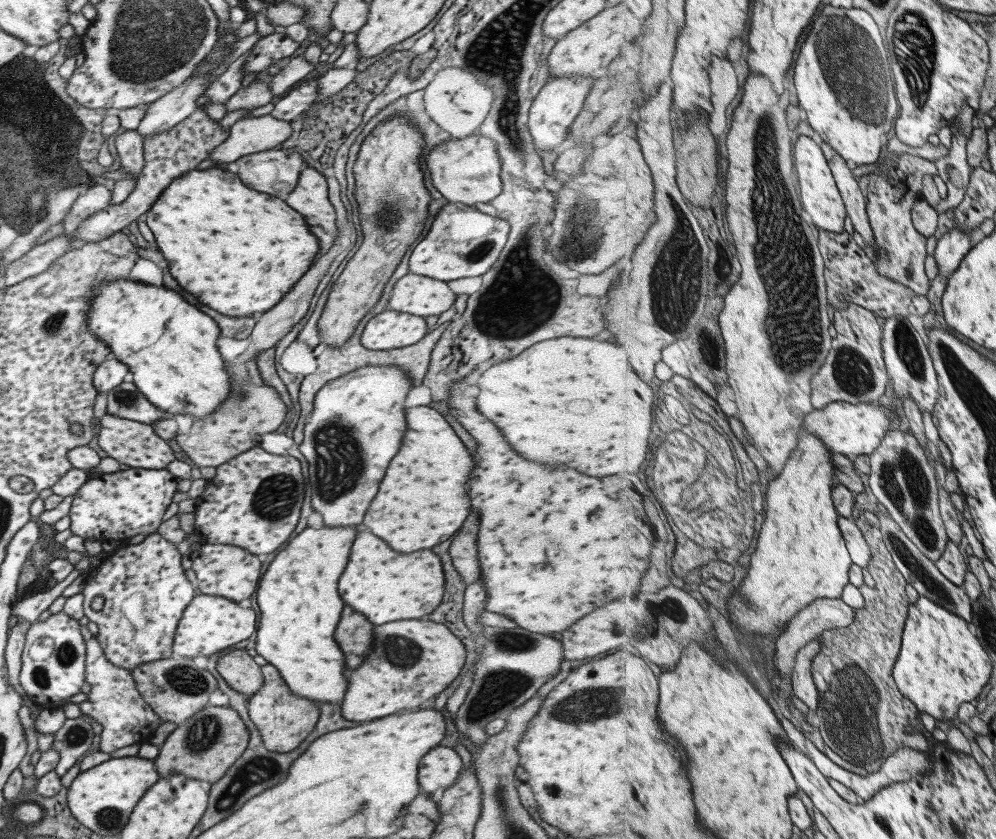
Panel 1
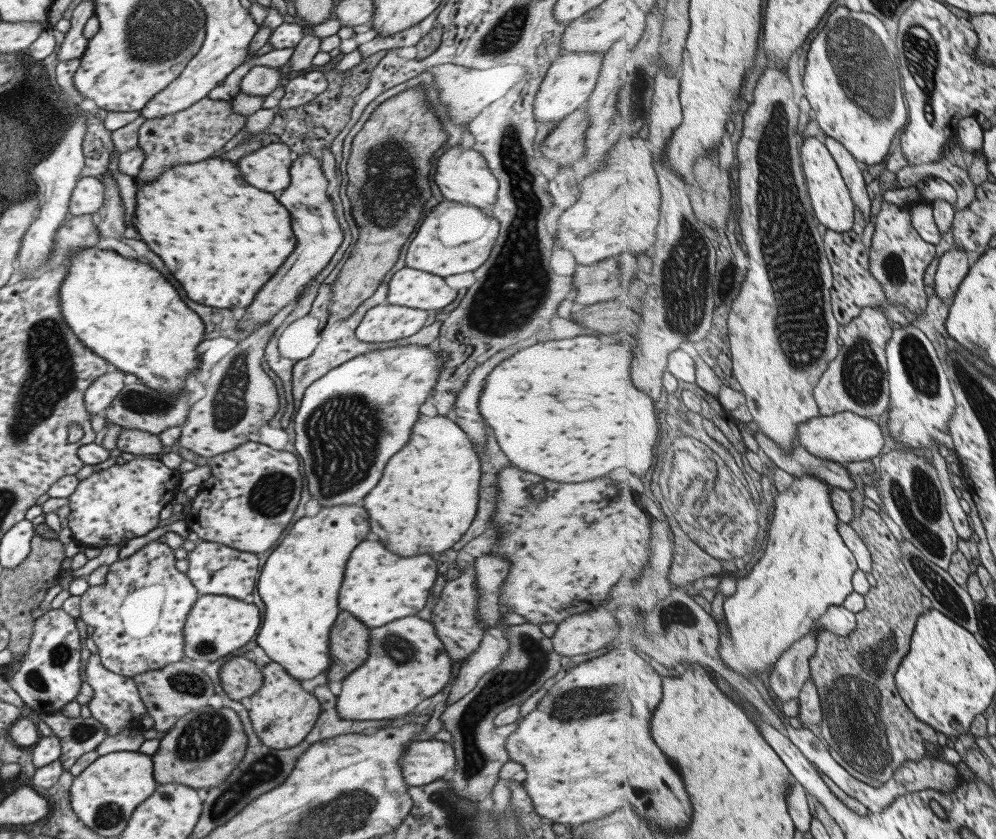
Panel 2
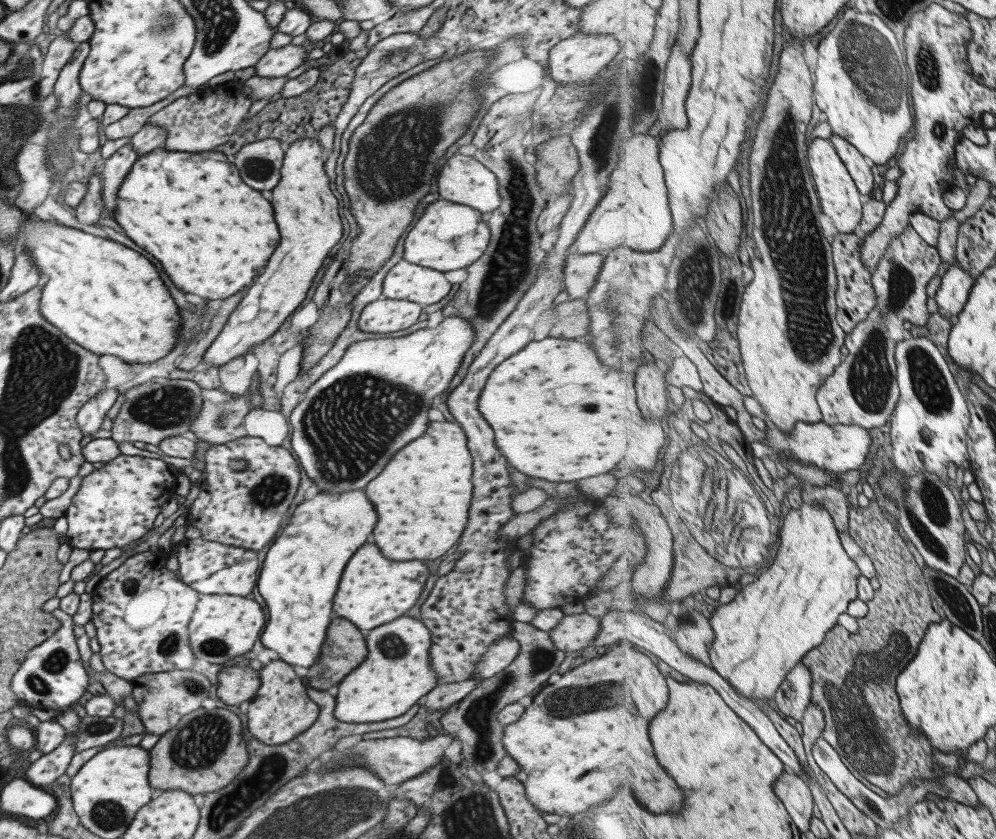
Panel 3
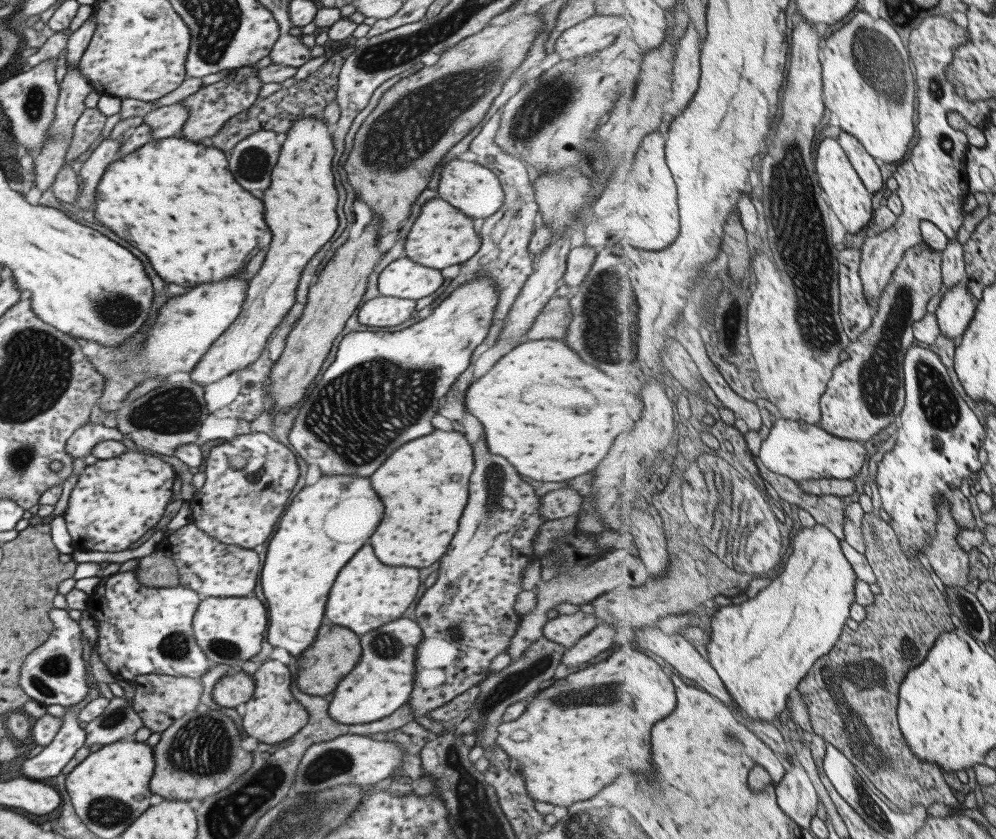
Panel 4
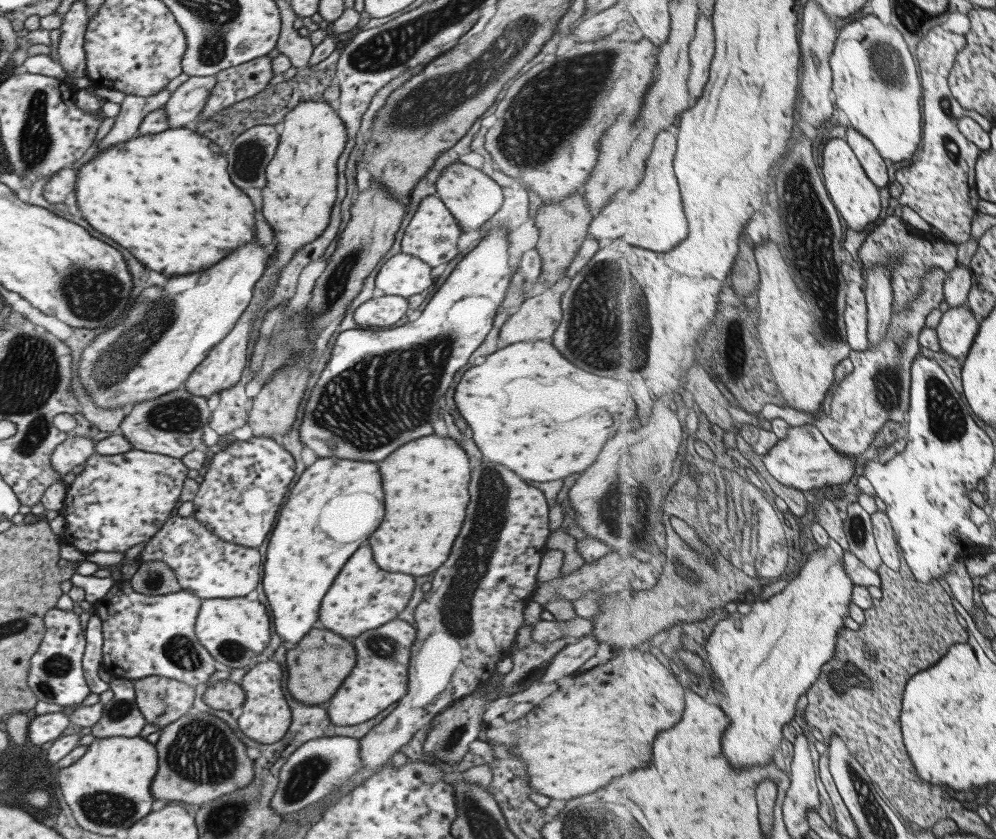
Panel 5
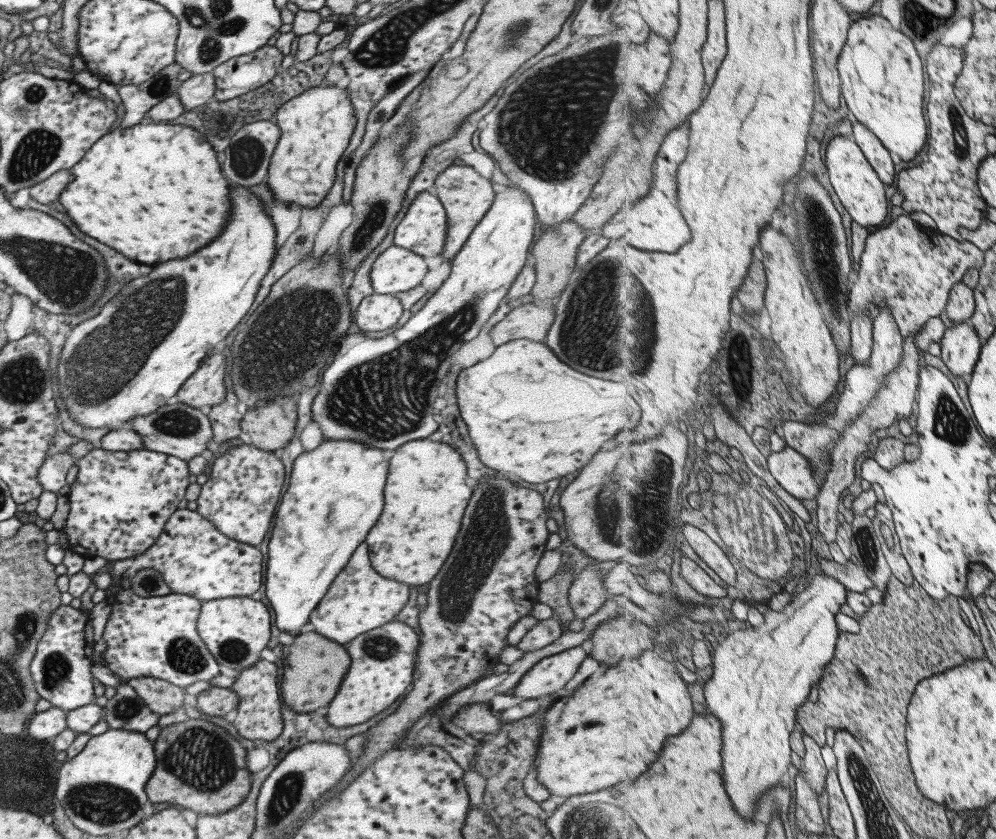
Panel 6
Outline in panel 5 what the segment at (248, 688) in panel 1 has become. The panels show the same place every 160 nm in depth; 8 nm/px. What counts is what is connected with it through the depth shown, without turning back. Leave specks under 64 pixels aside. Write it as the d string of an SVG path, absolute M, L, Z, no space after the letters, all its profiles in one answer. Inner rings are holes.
M224 679L213 682L204 690L202 701L213 710L231 712L233 708L242 706L243 689L237 684Z

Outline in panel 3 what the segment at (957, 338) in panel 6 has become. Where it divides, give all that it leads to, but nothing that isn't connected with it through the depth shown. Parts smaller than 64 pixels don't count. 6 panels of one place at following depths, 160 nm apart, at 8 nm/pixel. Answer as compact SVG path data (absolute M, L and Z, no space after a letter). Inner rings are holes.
M953 264L944 271L941 285L935 295L938 302L938 312L951 319L957 320L968 303L970 292L974 287L974 278L959 264Z

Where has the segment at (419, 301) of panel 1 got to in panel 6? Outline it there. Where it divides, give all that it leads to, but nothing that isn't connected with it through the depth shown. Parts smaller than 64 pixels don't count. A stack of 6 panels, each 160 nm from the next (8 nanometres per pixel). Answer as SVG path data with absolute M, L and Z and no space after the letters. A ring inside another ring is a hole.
M391 245L373 258L369 280L377 294L393 295L419 285L425 272L425 258Z

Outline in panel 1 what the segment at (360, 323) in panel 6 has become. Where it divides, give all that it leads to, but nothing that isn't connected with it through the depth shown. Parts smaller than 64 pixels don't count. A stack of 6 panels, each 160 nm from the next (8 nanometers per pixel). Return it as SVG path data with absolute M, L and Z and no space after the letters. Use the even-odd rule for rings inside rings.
M387 308L358 328L359 343L371 351L395 350L419 342L427 333L423 317Z

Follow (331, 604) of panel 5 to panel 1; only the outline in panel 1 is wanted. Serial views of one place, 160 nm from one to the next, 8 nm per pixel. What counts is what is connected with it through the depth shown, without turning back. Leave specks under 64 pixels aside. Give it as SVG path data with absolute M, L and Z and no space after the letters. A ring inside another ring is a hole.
M357 532L351 544L349 562L339 578L339 594L347 606L355 612L363 612L371 624L385 624L405 618L413 620L429 614L439 604L443 594L441 564L429 550L397 554L381 542L381 538L369 532Z

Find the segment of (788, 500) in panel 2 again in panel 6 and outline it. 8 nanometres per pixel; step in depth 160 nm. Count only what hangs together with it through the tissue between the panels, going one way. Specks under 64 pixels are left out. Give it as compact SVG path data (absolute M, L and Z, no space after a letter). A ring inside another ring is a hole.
M820 573L813 577L811 583L807 585L805 590L796 597L792 597L791 601L783 608L782 611L777 612L768 610L765 612L764 623L755 628L752 626L746 627L746 629L739 629L739 631L729 632L723 643L713 643L714 651L714 666L712 677L704 684L704 696L706 699L706 706L711 714L714 714L722 724L722 734L724 737L725 750L725 788L729 790L729 796L733 798L735 806L737 806L737 812L745 818L753 818L755 816L755 810L757 810L757 800L762 798L770 788L774 788L774 785L779 784L783 780L783 776L787 772L789 766L791 766L791 734L795 731L795 721L798 720L798 710L800 706L803 706L811 694L811 688L819 684L822 676L824 675L825 667L837 655L838 641L840 640L840 627L837 623L837 616L841 612L841 606L847 602L847 587L841 584L838 580L833 579L832 576L823 575Z

